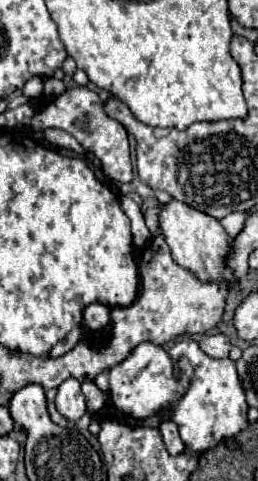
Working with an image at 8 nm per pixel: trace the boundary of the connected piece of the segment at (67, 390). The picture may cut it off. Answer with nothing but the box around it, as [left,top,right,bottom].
[56,379,86,423]

